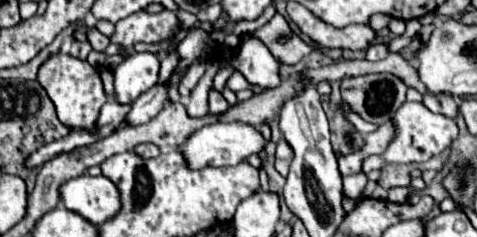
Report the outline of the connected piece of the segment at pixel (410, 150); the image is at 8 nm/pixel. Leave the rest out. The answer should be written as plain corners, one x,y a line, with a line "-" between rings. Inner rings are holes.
404,103
392,117
396,137
392,139
390,147
376,159
368,159
364,163
364,173
370,173
372,169
380,169
388,163
424,163
430,157
442,153
444,149
450,147
450,143
458,137
458,127
454,119
448,119
444,115
432,113
428,107
422,103

